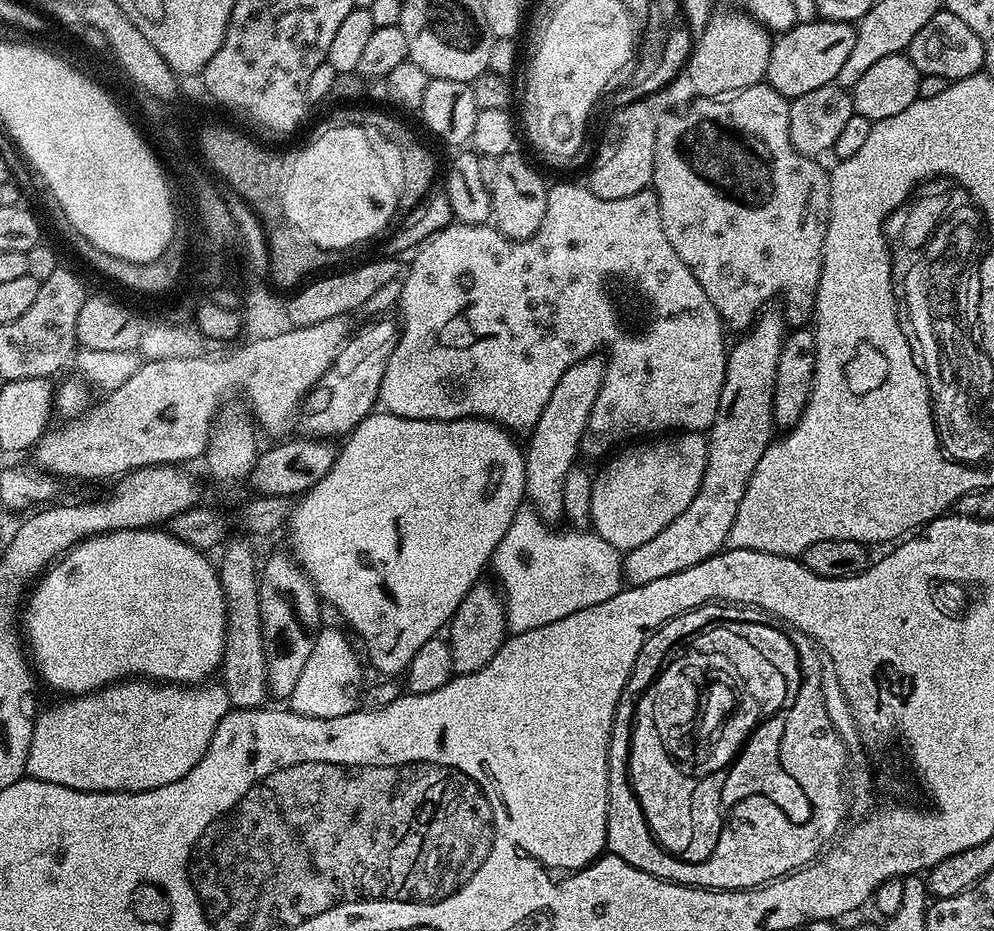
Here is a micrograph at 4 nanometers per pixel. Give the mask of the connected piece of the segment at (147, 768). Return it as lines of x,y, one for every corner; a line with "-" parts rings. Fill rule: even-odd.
133,678
110,684
107,688
98,688
94,692
88,692
85,696
61,699
64,700
61,704
56,704
53,708
46,709
40,717
39,715
35,717
30,738
29,757
26,760
26,773
31,779
54,782
58,786
70,786
70,790
82,790
83,792
145,792
154,790
158,786
170,786
170,782
178,782
178,778
190,774
190,770
194,770
194,766
198,766
198,762
204,757
214,738
214,730
218,726
218,722
224,717
226,697
223,683
212,683
201,682
195,686
181,686

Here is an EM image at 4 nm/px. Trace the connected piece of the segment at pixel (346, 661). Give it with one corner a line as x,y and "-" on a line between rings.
321,627
291,696
291,711
314,718
338,718
357,711
361,696
360,660
355,650
338,629

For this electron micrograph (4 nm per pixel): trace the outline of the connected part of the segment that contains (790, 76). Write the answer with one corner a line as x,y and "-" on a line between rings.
815,18
795,24
773,39
766,83
789,101
833,83
846,58
850,58
850,50
854,50
855,37
856,29
849,22

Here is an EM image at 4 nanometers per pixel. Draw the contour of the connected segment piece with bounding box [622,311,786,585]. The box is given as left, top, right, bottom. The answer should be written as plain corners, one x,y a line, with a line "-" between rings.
779,311
767,312
737,339
741,340
736,345
731,345
718,414
706,436
706,470
698,494
694,494
694,502
690,502
690,506
686,506
686,510
666,526
666,530
654,534
650,542
642,542
642,546
623,553
624,579
629,585
654,582
654,578
666,578
666,574
690,570
690,566
706,562
706,558
715,556
727,545
730,526
734,526
746,486
756,473
762,454
774,439
774,382
786,335
786,320

